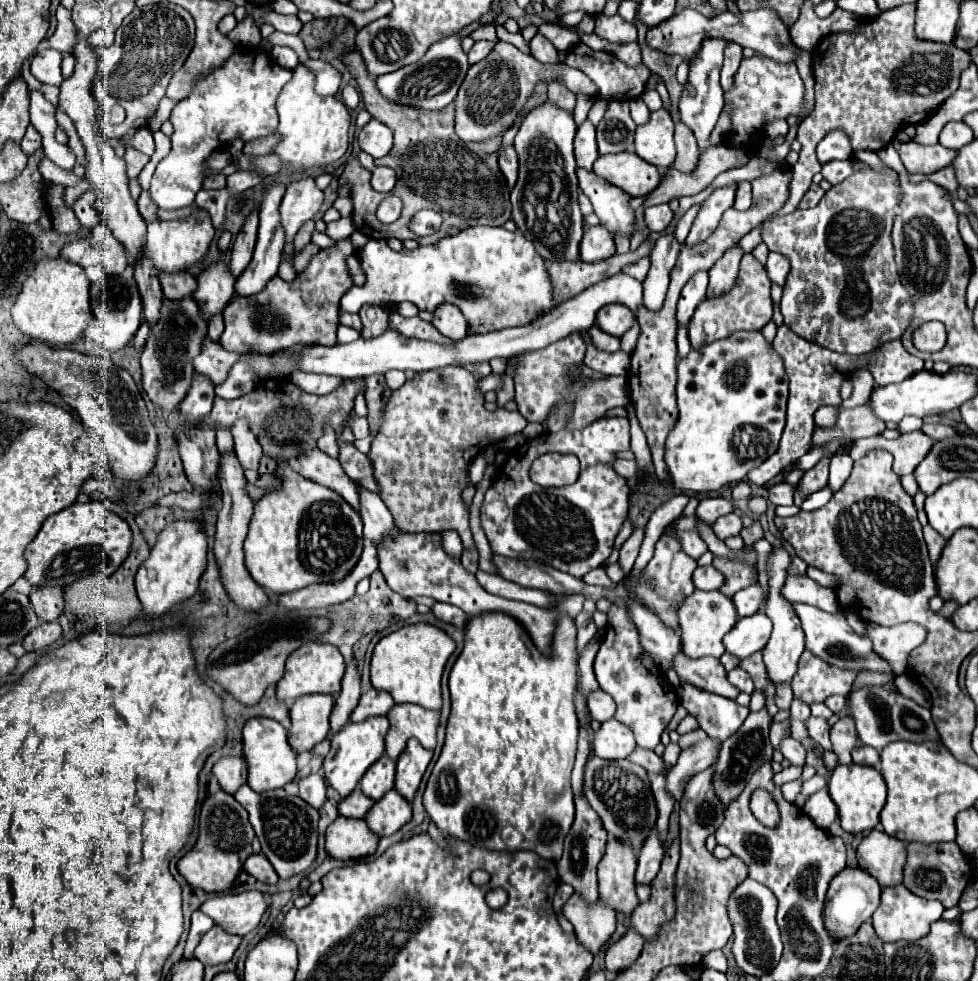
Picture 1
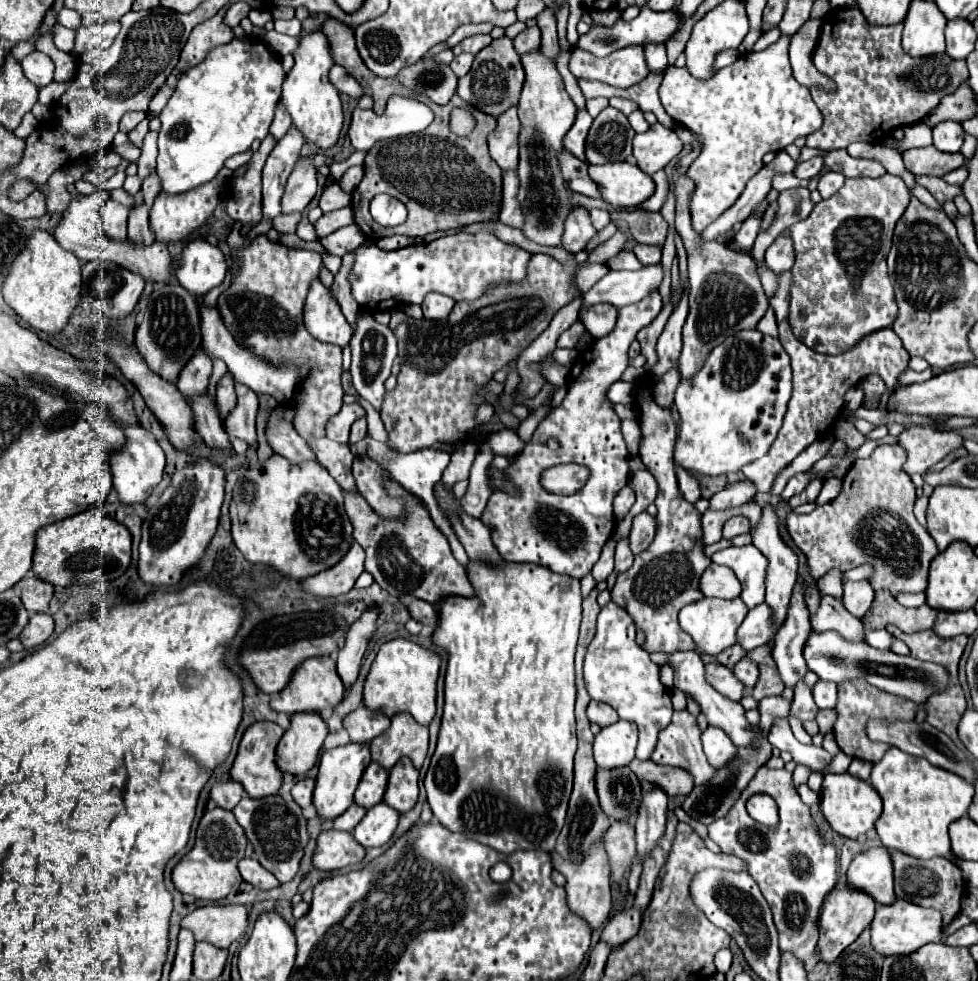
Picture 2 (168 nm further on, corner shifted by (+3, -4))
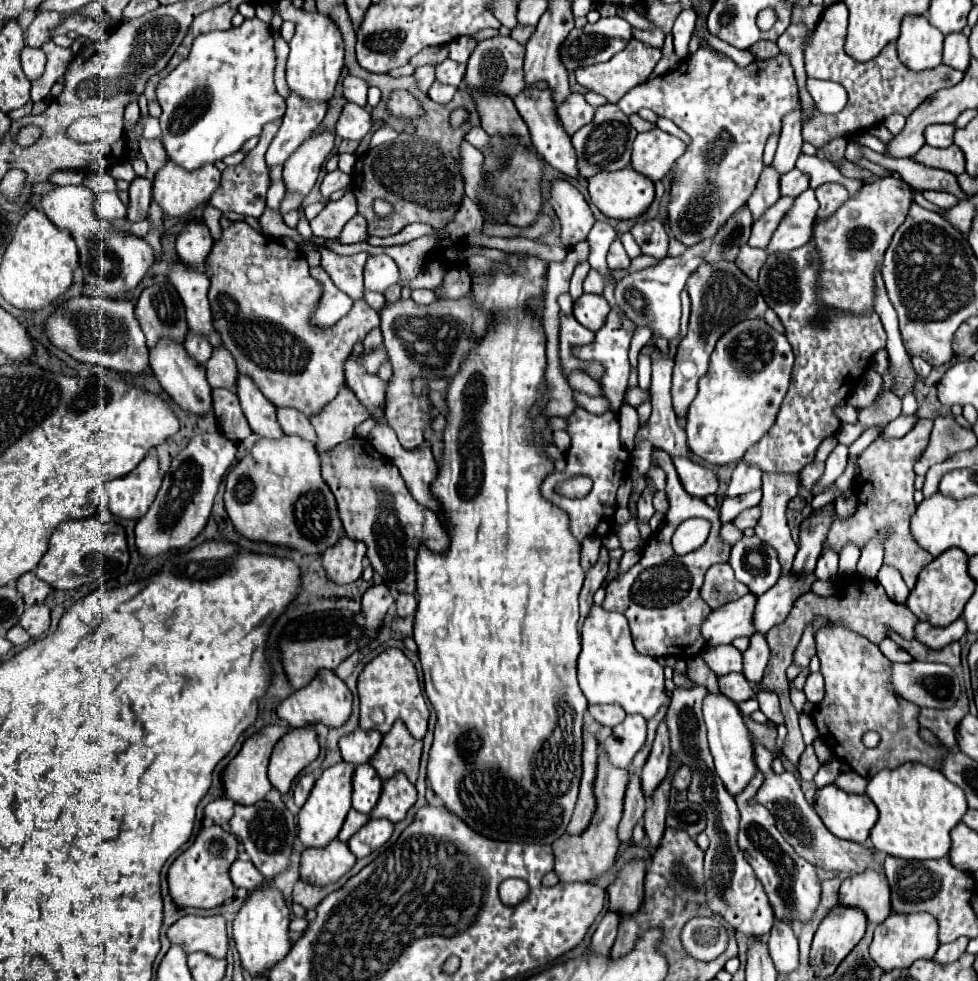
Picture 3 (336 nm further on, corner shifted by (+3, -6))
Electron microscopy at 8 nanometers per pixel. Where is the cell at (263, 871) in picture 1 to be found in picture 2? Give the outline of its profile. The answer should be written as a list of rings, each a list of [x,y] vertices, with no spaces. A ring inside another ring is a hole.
[[[241,859],[239,861],[239,873],[241,877],[251,883],[253,887],[257,889],[273,889],[273,887],[279,887],[279,881],[275,879],[273,873],[269,873],[257,859]]]

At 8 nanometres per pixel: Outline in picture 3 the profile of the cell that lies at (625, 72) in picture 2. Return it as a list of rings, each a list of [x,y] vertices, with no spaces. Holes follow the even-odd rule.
[[[631,39],[625,47],[625,51],[617,53],[613,59],[605,61],[605,63],[597,63],[597,65],[587,65],[587,67],[579,67],[575,71],[577,75],[577,83],[583,85],[589,91],[601,93],[607,97],[609,103],[617,103],[617,99],[621,99],[629,89],[633,89],[635,85],[641,85],[649,79],[651,71],[655,69],[657,61],[661,59],[661,49],[659,47],[649,47],[637,39]]]

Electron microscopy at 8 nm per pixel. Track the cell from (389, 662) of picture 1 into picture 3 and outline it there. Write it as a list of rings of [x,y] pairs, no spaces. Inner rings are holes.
[[[395,647],[387,649],[365,665],[365,669],[359,675],[359,701],[361,701],[361,721],[359,721],[361,729],[377,729],[381,733],[387,733],[395,723],[395,719],[401,719],[415,739],[423,739],[427,731],[429,709],[421,693],[415,665],[405,657],[401,649]]]

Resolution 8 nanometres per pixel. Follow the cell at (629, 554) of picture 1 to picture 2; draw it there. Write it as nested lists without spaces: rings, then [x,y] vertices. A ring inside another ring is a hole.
[[[639,513],[633,517],[633,527],[629,533],[629,547],[637,555],[641,553],[655,535],[655,519],[649,513]]]

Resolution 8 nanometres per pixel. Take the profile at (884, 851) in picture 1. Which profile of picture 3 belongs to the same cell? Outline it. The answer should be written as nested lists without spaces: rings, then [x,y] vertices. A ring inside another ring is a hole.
[[[867,869],[861,875],[847,877],[839,889],[839,905],[857,907],[871,923],[881,923],[891,913],[891,891],[883,873]]]

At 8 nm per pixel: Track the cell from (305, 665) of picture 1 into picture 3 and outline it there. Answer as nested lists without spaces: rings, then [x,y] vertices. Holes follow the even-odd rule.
[[[319,671],[313,683],[295,691],[277,707],[277,715],[279,719],[287,721],[289,727],[313,727],[317,723],[323,723],[327,727],[341,727],[349,719],[351,707],[353,707],[353,695],[349,687],[333,671]]]

